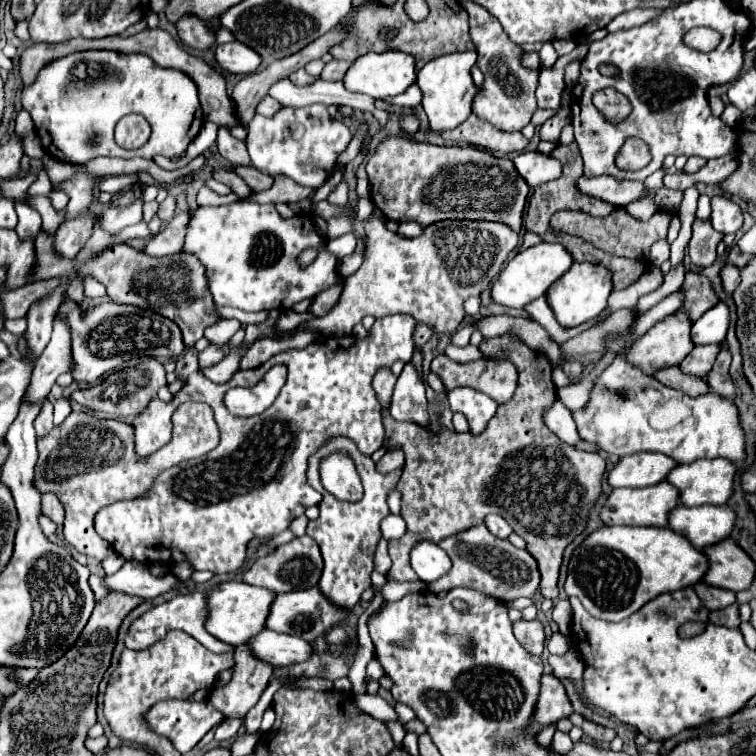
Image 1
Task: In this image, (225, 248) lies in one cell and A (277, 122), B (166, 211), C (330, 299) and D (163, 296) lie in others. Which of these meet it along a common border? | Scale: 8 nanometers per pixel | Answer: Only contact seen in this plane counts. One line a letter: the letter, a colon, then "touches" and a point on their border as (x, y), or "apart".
A: apart
B: apart
C: touches (328, 288)
D: touches (205, 274)

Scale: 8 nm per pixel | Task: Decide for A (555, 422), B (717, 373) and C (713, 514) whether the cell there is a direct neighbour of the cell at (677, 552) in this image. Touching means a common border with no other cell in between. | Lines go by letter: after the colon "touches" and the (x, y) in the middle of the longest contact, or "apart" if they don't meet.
A: apart
B: apart
C: touches (685, 537)

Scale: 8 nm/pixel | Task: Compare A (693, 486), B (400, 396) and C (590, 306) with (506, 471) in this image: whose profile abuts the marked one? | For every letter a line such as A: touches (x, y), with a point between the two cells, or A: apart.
A: apart
B: touches (406, 421)
C: apart

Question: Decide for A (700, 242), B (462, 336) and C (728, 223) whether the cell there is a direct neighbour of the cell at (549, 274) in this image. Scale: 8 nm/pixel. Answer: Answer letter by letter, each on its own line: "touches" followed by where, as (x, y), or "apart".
A: apart
B: apart
C: apart

